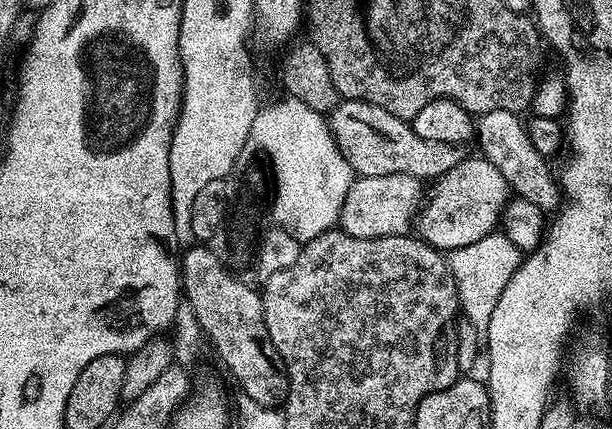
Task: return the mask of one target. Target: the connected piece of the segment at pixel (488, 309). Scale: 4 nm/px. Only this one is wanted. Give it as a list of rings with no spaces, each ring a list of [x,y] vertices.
[[[492,233],[481,237],[473,245],[450,252],[449,266],[453,277],[462,314],[476,326],[479,332],[486,332],[494,315],[495,303],[501,297],[505,285],[513,277],[521,262],[521,252],[509,237],[502,233]]]

